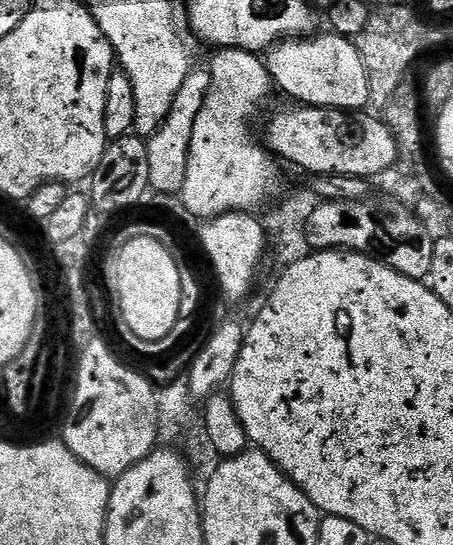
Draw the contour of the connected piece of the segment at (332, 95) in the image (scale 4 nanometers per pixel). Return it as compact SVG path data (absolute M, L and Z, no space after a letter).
M320 31L303 39L285 39L267 50L266 64L275 88L293 97L293 102L345 111L360 111L368 105L370 79L355 40L331 31Z

